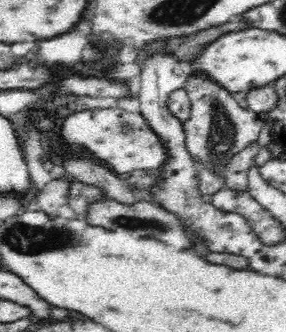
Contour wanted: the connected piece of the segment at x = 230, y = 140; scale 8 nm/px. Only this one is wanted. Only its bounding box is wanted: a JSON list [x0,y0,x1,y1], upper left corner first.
[183,69,264,173]

